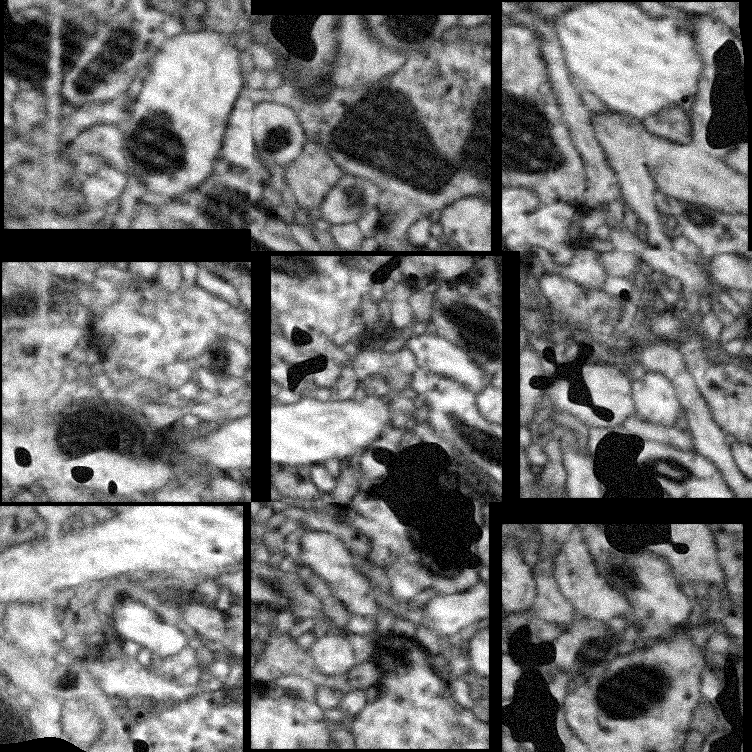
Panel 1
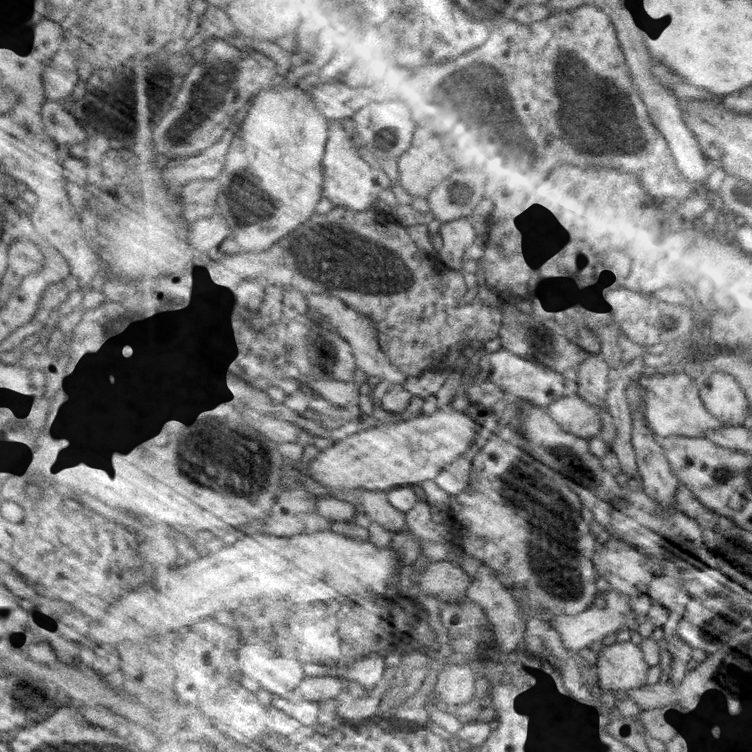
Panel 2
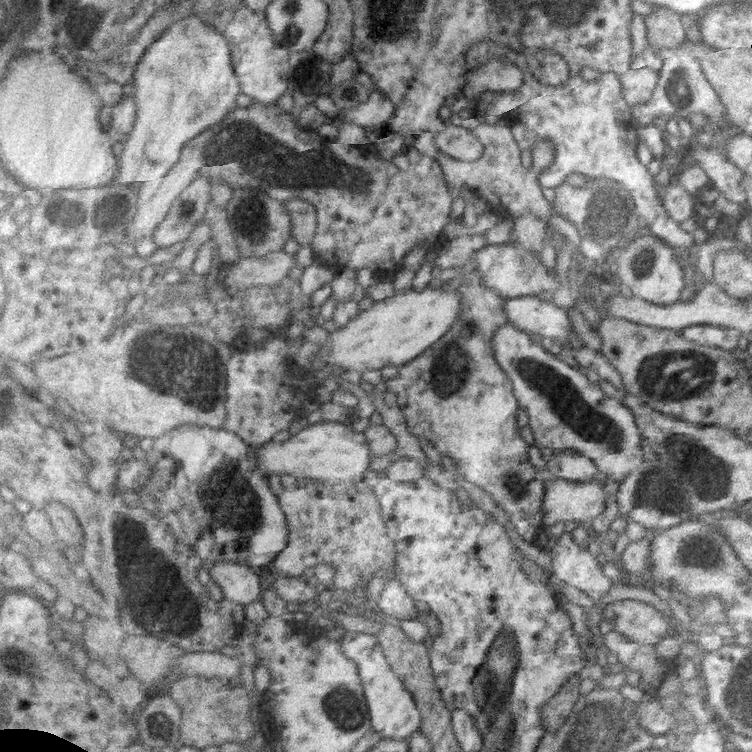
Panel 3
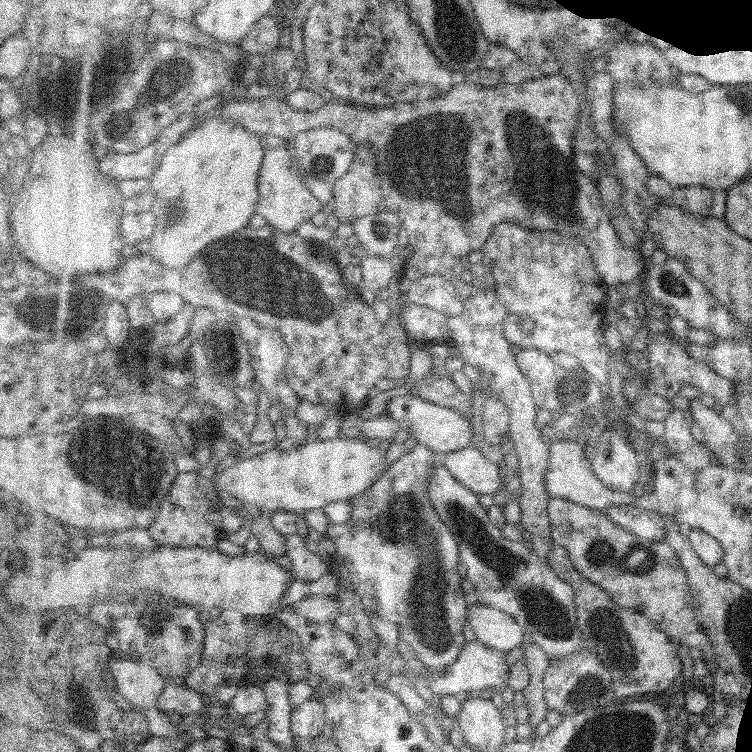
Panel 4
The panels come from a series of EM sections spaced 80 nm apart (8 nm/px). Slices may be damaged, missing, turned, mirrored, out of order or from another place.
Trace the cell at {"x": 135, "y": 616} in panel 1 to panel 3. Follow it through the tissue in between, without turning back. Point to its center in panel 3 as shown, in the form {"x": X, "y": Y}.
{"x": 240, "y": 584}

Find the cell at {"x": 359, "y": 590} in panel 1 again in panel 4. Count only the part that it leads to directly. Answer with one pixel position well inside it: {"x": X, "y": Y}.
{"x": 320, "y": 608}

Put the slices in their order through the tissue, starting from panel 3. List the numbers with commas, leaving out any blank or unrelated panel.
3, 4, 2, 1

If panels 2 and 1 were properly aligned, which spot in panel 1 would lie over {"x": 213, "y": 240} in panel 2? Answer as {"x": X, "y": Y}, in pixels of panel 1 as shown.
{"x": 115, "y": 188}

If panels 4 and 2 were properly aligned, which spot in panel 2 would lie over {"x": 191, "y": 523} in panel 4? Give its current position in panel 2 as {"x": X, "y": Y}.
{"x": 310, "y": 513}

